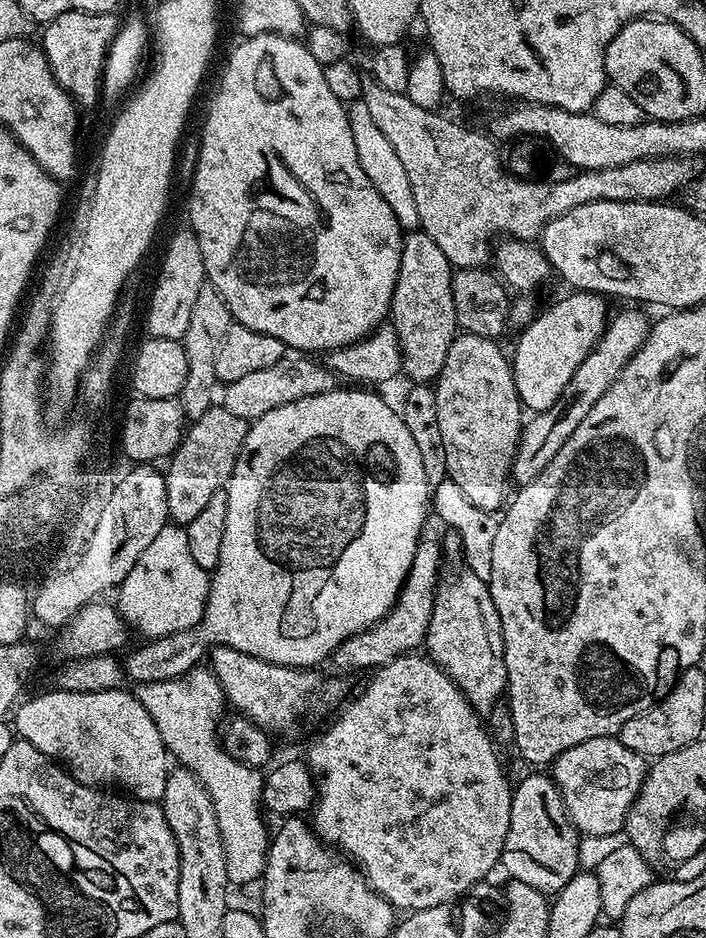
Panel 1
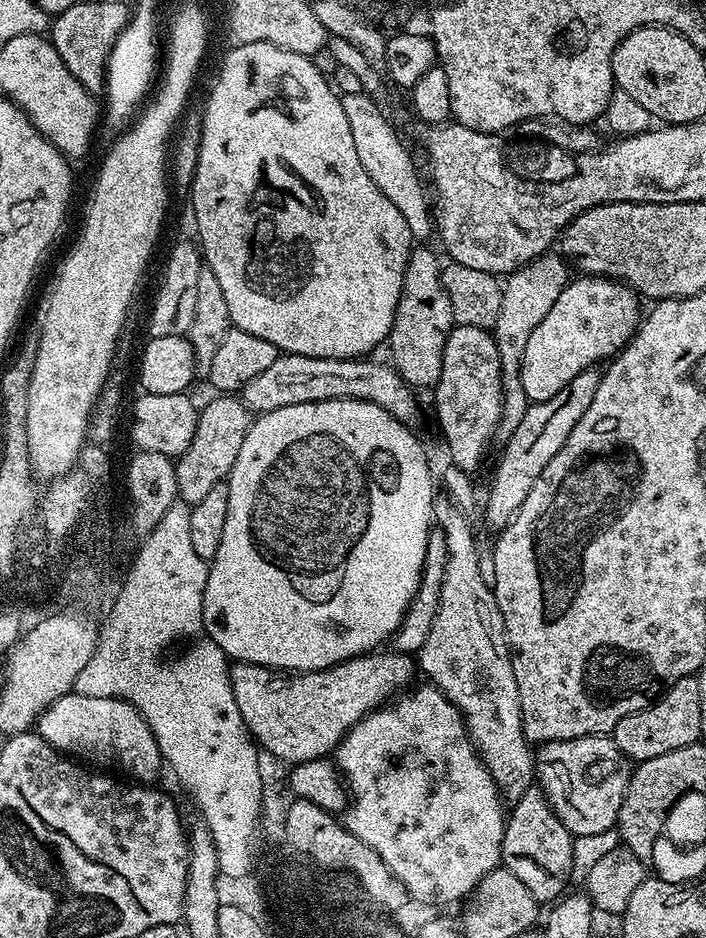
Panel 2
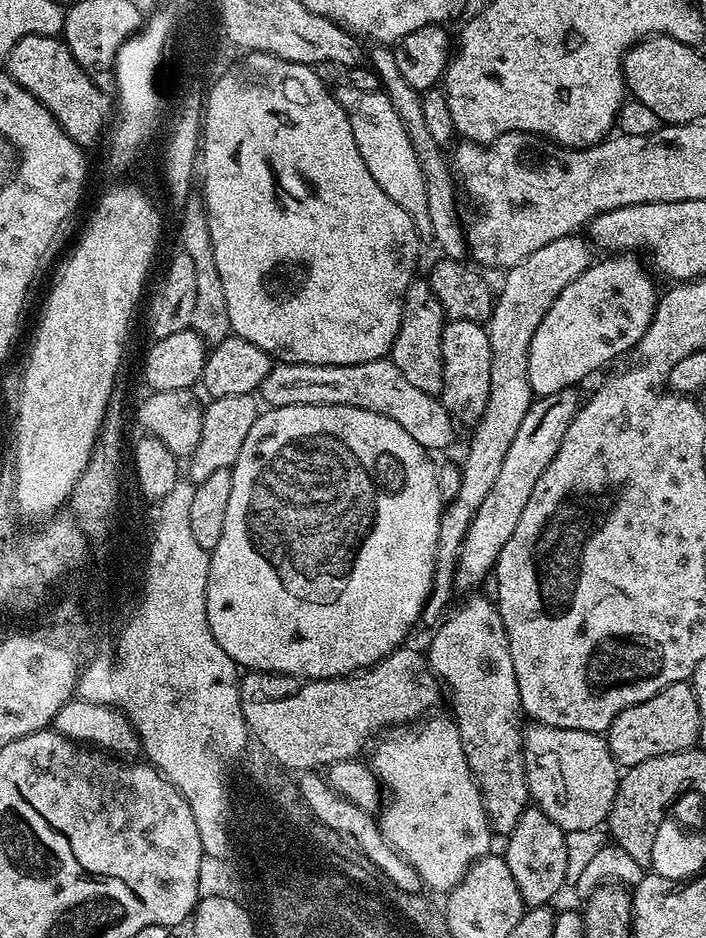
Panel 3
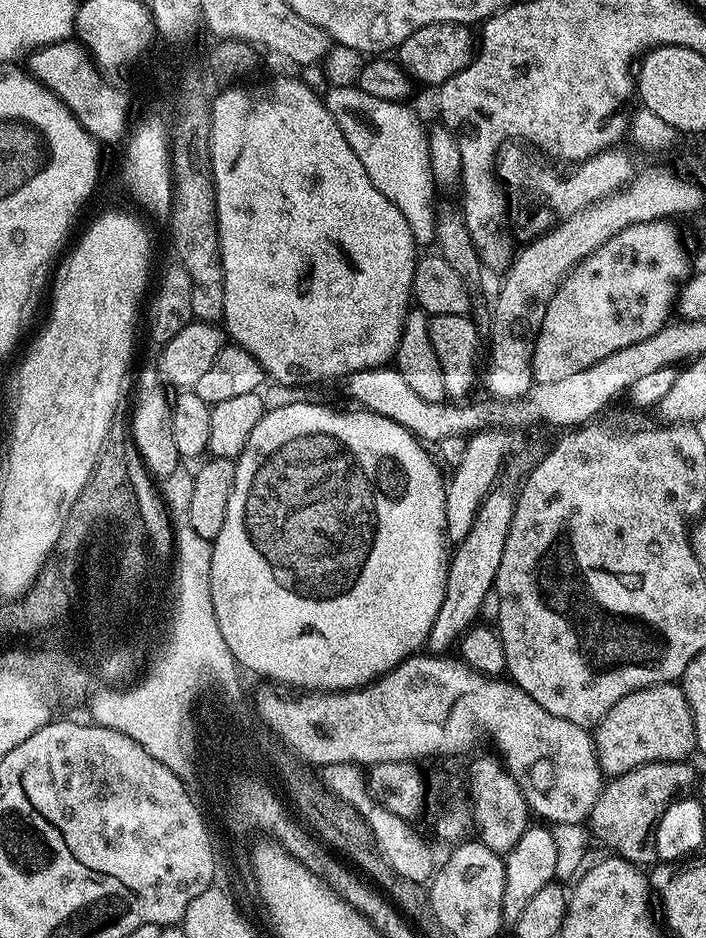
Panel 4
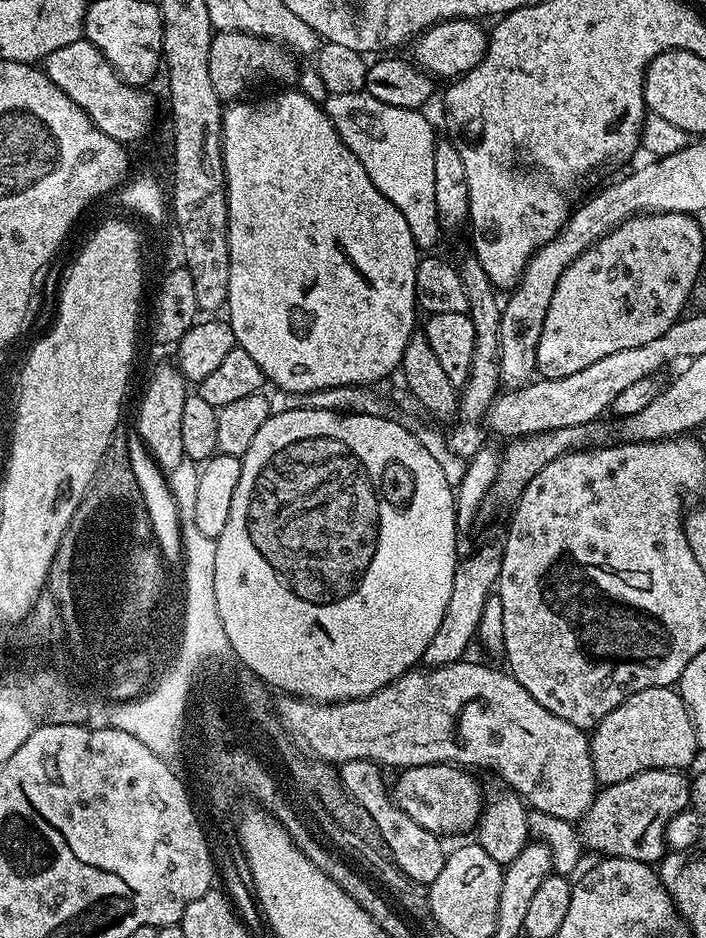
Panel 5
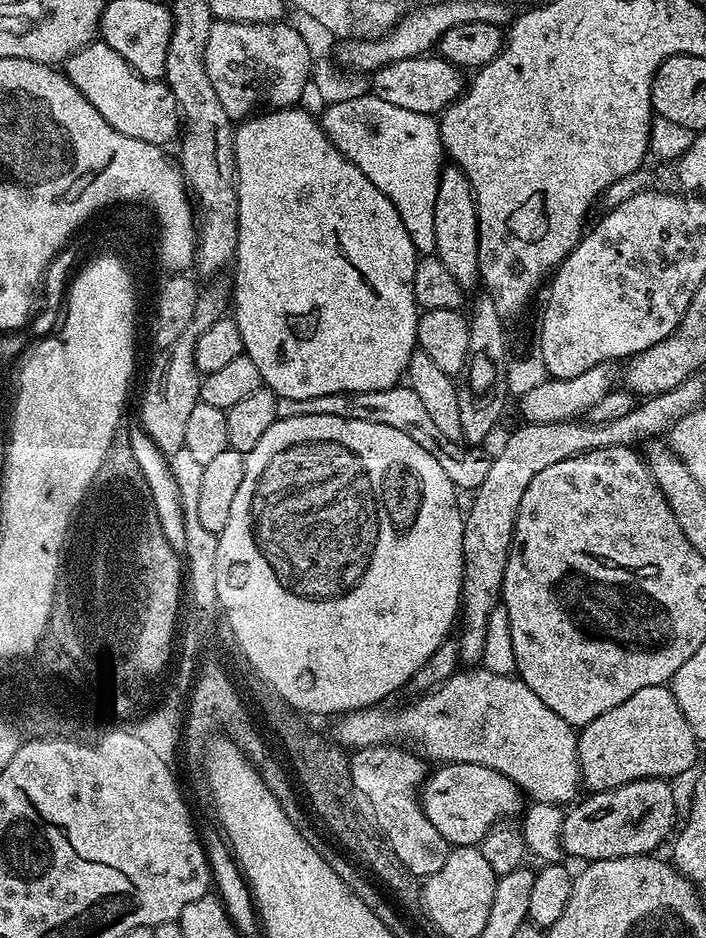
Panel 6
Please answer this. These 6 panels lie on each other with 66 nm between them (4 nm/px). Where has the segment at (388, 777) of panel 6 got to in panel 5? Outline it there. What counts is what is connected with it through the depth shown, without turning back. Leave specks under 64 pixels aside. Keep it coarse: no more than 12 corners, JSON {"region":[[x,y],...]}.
{"region":[[345,760],[344,791],[374,818],[414,882],[442,871],[441,837],[418,826],[380,781],[381,765]]}

